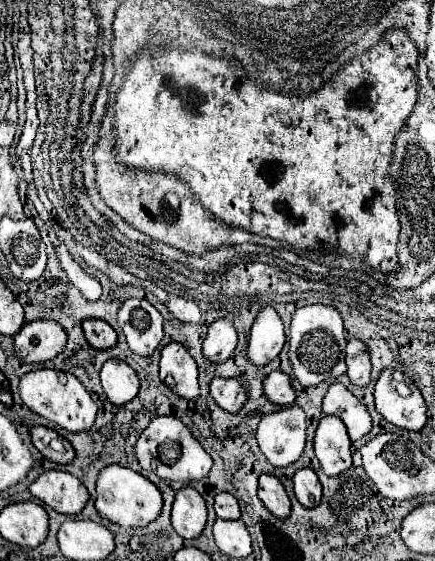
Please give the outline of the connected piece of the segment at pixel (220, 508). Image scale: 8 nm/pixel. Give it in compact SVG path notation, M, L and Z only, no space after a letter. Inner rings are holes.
M218 493L214 499L214 511L220 519L240 519L240 507L234 495Z

